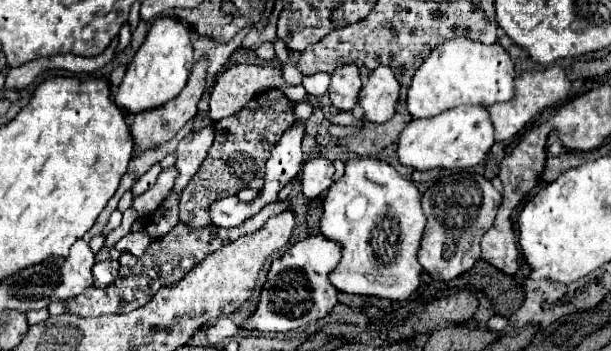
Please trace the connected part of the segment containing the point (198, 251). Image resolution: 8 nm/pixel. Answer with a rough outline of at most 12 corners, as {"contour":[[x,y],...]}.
{"contour":[[290,200],[234,228],[178,222],[144,256],[120,256],[106,288],[52,302],[54,314],[126,314],[208,254],[256,232]]}

